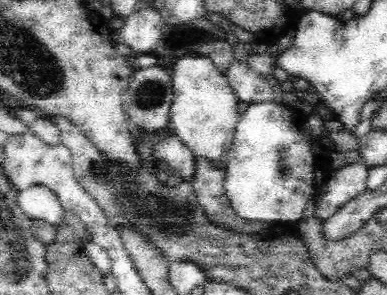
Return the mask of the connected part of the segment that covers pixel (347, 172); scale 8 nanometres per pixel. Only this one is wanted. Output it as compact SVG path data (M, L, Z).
M361 160L355 164L349 164L339 170L331 170L327 176L327 182L315 196L317 200L317 214L315 218L327 220L339 212L347 202L355 200L359 194L367 190L367 178L369 170Z

